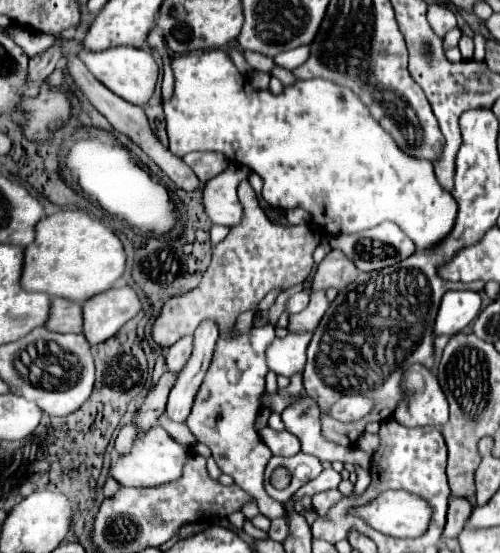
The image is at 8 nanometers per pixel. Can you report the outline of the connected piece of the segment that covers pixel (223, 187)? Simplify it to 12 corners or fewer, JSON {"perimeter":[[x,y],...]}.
{"perimeter":[[230,163],[202,187],[212,223],[240,223],[236,187],[250,173]]}

